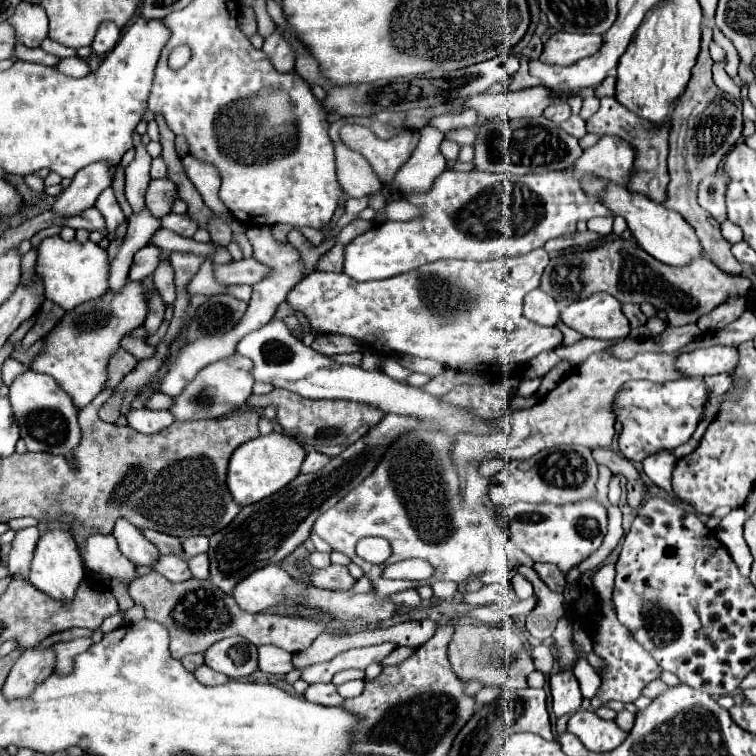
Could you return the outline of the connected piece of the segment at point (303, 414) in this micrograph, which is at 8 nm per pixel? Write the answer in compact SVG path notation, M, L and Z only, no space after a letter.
M272 389L268 395L252 395L248 399L248 409L262 409L274 405L276 407L276 419L282 425L282 429L300 441L302 445L308 445L316 449L318 453L324 453L328 457L340 455L348 445L358 441L362 435L368 433L370 427L380 423L384 413L372 405L362 405L354 401L326 401L326 399L304 399L288 389Z

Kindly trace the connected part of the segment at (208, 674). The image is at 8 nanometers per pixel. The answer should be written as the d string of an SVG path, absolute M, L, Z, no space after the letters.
M206 665L196 667L194 677L196 677L200 683L204 683L204 685L222 685L222 683L226 683L226 681L228 681L228 677L226 677L226 675L218 673L218 671L214 671L214 669L206 667Z

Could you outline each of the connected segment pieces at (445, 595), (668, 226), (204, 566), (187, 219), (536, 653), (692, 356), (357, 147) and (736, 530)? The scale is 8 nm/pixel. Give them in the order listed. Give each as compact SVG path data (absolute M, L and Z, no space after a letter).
M444 581L444 583L434 583L432 585L434 593L438 599L450 599L458 593L458 585L456 583L450 583L450 581Z
M590 175L584 177L582 187L586 193L600 195L604 199L604 203L612 209L614 215L622 215L626 219L632 235L636 237L636 243L640 245L640 249L650 253L660 263L672 265L672 267L684 267L684 265L690 265L692 261L704 257L704 249L696 237L696 231L692 231L692 225L688 225L688 221L684 221L684 217L680 217L680 213L670 211L664 205L654 203L644 195L630 193L626 187L606 185L598 177L590 177Z
M206 553L190 557L188 565L190 565L192 577L198 577L198 579L206 579L208 577L208 557L206 557Z
M168 213L166 217L162 217L160 225L182 237L192 237L198 229L198 223L190 215L176 215L176 213Z
M538 645L532 649L532 659L538 671L542 671L544 675L548 675L554 669L554 655L550 651L550 647L546 645Z
M712 345L706 349L698 349L688 355L680 355L676 361L676 369L688 377L706 377L732 373L738 365L738 347L736 345Z
M344 125L342 141L346 147L362 153L372 169L378 173L384 185L388 185L400 165L406 163L419 141L419 131L400 133L388 141L376 137L368 127L362 125Z
M732 509L722 523L716 529L716 537L724 543L724 547L730 551L734 563L738 565L740 573L748 577L750 573L750 565L752 565L752 553L742 537L742 525L746 521L746 513L744 509Z

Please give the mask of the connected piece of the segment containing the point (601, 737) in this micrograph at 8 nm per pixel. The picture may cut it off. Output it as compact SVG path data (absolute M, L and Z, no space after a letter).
M576 711L568 721L568 731L574 733L586 749L596 753L616 749L628 735L614 721L600 719L592 711Z

